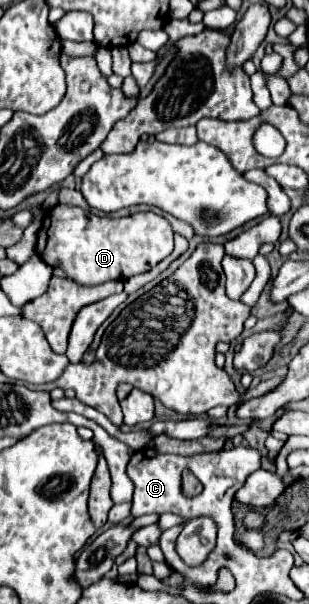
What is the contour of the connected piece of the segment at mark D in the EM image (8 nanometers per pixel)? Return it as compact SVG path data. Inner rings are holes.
M53 206L37 232L37 254L49 266L59 266L83 286L107 280L127 280L157 266L173 252L173 230L163 216L139 212L127 218L99 218L75 206Z

